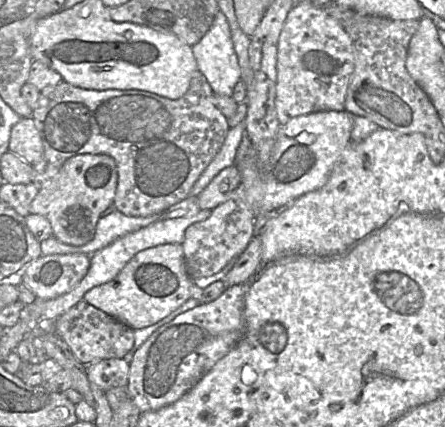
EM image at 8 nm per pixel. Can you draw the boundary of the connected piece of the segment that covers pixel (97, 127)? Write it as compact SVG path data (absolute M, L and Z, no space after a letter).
M197 70L190 81L189 89L187 92L179 99L172 100L152 92L128 89L108 89L108 90L91 90L84 89L74 86L64 80L56 85L51 85L45 87L40 91L38 102L33 109L32 118L34 120L35 126L40 134L43 143L43 156L40 162L34 164L33 167L33 179L32 183L40 190L48 181L50 181L60 170L64 162L78 154L106 154L111 156L117 167L118 179L117 187L114 195L113 205L116 210L127 216L141 216L146 217L153 214L159 214L176 203L186 199L190 191L198 180L202 172L210 164L213 158L216 156L220 148L222 147L227 133L229 131L229 125L227 118L218 110L214 104L215 93L213 92L210 84L208 83L206 77Z

